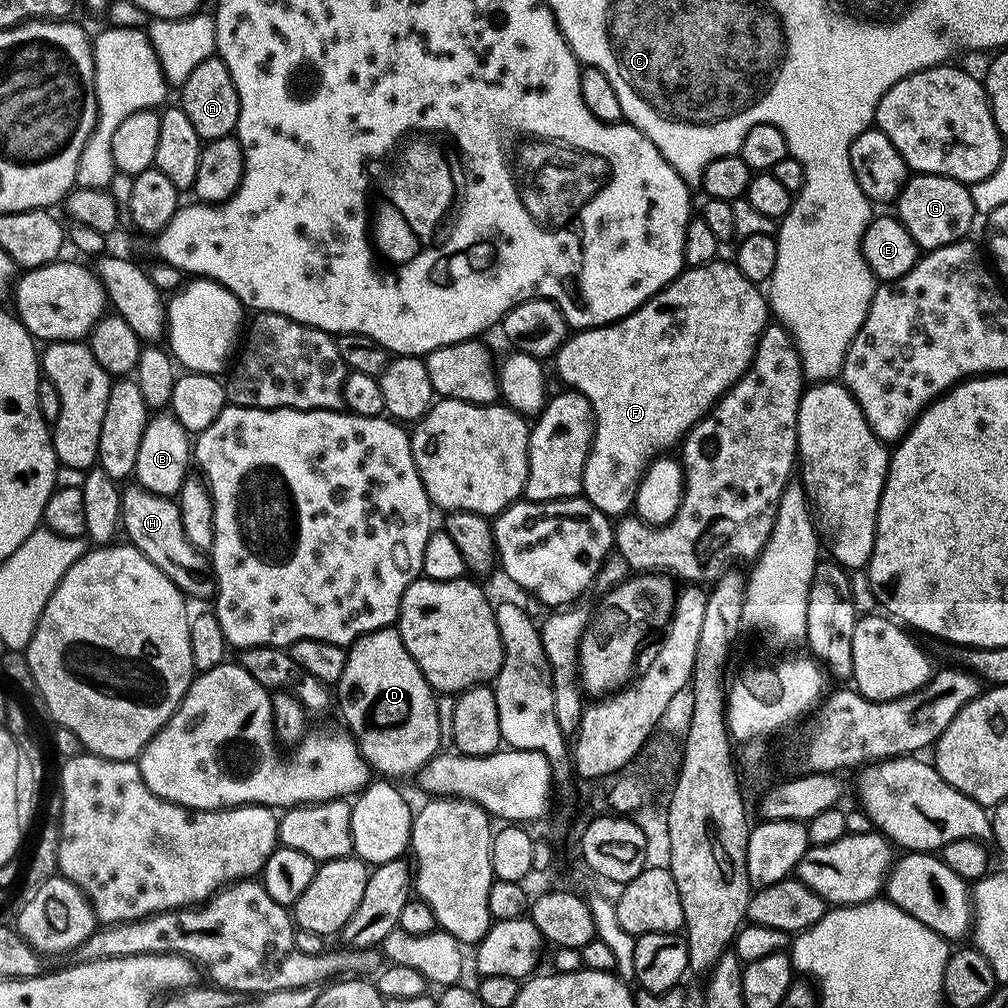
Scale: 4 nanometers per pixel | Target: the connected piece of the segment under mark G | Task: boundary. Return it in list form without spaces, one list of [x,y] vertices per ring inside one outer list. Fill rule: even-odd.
[[[912,174],[894,201],[894,212],[916,245],[922,250],[931,250],[963,240],[971,233],[968,231],[976,220],[975,203],[973,189],[954,178]]]

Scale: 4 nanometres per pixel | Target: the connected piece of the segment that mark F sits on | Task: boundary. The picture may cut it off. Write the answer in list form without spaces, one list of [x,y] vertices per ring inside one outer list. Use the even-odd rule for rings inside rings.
[[[717,258],[710,264],[694,268],[685,267],[684,271],[675,280],[671,280],[661,292],[651,296],[641,308],[635,308],[632,313],[622,317],[621,320],[615,320],[613,324],[603,324],[600,328],[586,328],[569,335],[554,357],[556,372],[568,383],[565,385],[571,391],[580,392],[587,398],[596,419],[592,448],[588,451],[584,467],[583,499],[588,500],[595,508],[602,510],[610,518],[620,518],[631,513],[636,503],[636,489],[640,487],[640,479],[643,478],[649,464],[661,454],[667,453],[664,452],[667,448],[674,447],[675,449],[687,433],[711,411],[716,405],[716,401],[729,388],[734,387],[739,382],[744,371],[752,365],[752,359],[758,346],[758,338],[764,333],[769,323],[770,309],[765,293],[757,285],[750,283],[736,268],[735,263],[728,261],[727,264],[723,258]]]

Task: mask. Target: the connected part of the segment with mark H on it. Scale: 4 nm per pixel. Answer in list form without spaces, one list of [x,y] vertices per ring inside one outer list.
[[[139,486],[124,488],[120,497],[120,520],[127,543],[136,547],[158,569],[168,576],[183,577],[185,595],[206,596],[213,593],[214,584],[210,577],[210,560],[201,549],[192,544],[183,529],[183,520],[175,499],[159,496]]]

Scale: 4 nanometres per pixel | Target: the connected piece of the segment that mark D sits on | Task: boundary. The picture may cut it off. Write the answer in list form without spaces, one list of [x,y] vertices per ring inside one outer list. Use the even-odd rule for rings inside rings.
[[[395,627],[367,632],[352,643],[347,654],[338,685],[340,712],[348,723],[347,731],[373,773],[380,772],[376,774],[384,778],[411,777],[442,748],[434,690],[406,650]]]

